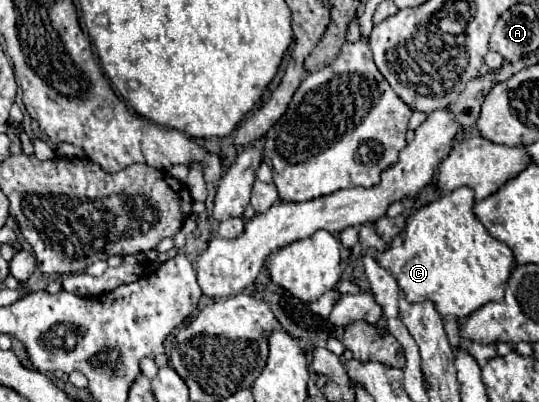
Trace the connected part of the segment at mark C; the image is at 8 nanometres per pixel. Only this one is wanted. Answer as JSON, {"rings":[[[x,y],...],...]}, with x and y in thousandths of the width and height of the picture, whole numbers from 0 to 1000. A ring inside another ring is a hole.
{"rings":[[[853,465],[839,480],[824,480],[813,500],[794,505],[783,520],[768,525],[757,540],[750,575],[727,600],[727,614],[705,629],[701,654],[731,684],[731,694],[738,699],[761,754],[798,744],[809,754],[809,769],[820,789],[839,784],[850,794],[872,789],[883,769],[891,769],[909,749],[931,749],[939,699],[957,659],[946,614],[909,590],[902,565],[879,535],[879,480],[868,465]]]}

